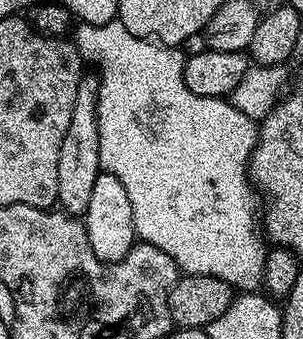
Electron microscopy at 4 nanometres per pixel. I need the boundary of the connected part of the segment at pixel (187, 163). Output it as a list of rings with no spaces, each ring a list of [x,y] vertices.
[[[118,20],[107,22],[101,26],[80,24],[77,27],[76,35],[74,35],[77,50],[81,52],[89,50],[92,53],[93,60],[100,65],[100,70],[98,69],[100,87],[96,93],[100,168],[103,173],[113,174],[118,176],[118,180],[122,180],[122,184],[126,188],[126,196],[130,196],[130,212],[134,216],[137,239],[162,248],[162,252],[169,254],[184,274],[214,276],[227,282],[229,286],[240,292],[259,291],[264,276],[266,246],[258,233],[257,195],[254,193],[254,187],[248,177],[248,159],[252,157],[252,150],[256,146],[257,123],[242,112],[238,112],[238,108],[234,108],[231,101],[224,98],[203,98],[194,92],[190,92],[190,88],[186,88],[184,83],[184,59],[186,54],[183,49],[159,46],[156,42],[142,40],[138,36],[134,36],[134,32],[126,32],[126,28]]]

